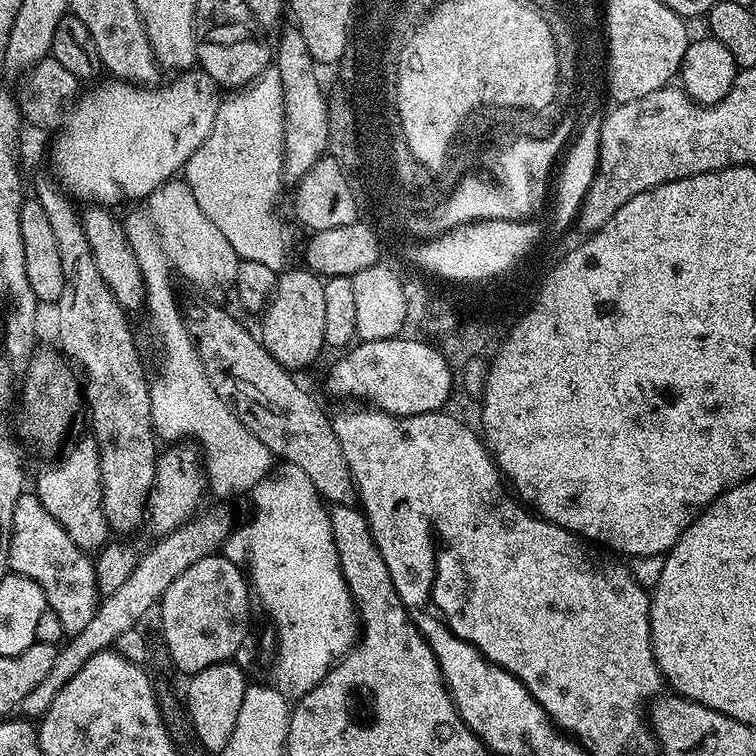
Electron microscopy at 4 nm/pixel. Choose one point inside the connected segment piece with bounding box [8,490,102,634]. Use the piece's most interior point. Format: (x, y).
(40, 550)

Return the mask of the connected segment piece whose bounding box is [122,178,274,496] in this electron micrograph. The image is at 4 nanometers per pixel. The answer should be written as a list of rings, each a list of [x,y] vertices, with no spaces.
[[[173,178],[167,183],[163,184],[158,190],[154,191],[143,201],[140,205],[131,207],[132,209],[125,217],[122,218],[124,226],[124,236],[128,238],[128,243],[132,248],[132,253],[135,254],[135,260],[139,264],[139,269],[142,270],[144,276],[144,292],[145,292],[145,303],[144,308],[148,310],[148,324],[152,327],[152,332],[156,335],[156,340],[160,343],[160,377],[153,379],[150,384],[150,418],[152,419],[152,431],[156,433],[157,437],[161,441],[165,442],[176,442],[181,438],[193,438],[199,442],[202,447],[203,455],[206,457],[206,471],[207,471],[207,487],[210,489],[211,495],[216,496],[240,496],[243,494],[251,493],[254,486],[266,478],[269,472],[274,467],[274,457],[272,452],[266,446],[266,442],[261,442],[258,438],[258,434],[254,434],[245,426],[245,424],[237,418],[234,413],[230,410],[230,406],[226,406],[226,402],[222,402],[222,398],[218,398],[218,394],[214,394],[214,386],[210,386],[210,378],[206,378],[206,370],[202,370],[202,362],[198,358],[198,350],[194,346],[194,342],[190,338],[186,326],[184,325],[184,318],[182,315],[181,305],[176,304],[174,298],[174,292],[172,290],[172,280],[170,278],[170,272],[172,269],[177,272],[186,280],[193,282],[193,284],[206,291],[203,293],[212,294],[208,292],[216,292],[228,285],[233,285],[237,276],[237,266],[240,259],[226,237],[221,233],[219,229],[210,222],[210,219],[201,211],[192,190],[189,188],[188,183],[182,178]]]

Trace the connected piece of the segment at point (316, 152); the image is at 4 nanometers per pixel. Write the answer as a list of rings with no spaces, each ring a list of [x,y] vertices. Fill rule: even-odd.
[[[295,26],[285,27],[281,31],[278,48],[274,50],[274,66],[279,70],[283,86],[283,102],[285,110],[285,138],[283,175],[292,182],[299,181],[327,153],[328,103],[324,90],[320,88],[316,76],[316,64],[305,48],[305,39],[300,29]]]

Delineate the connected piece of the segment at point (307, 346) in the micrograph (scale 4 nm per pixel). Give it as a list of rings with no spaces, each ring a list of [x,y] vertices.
[[[302,266],[289,267],[281,271],[276,278],[276,290],[268,302],[268,307],[263,313],[264,321],[260,324],[258,339],[264,349],[273,356],[286,370],[304,368],[312,364],[320,356],[320,351],[325,351],[324,335],[326,334],[326,301],[324,298],[324,280],[315,272]]]

